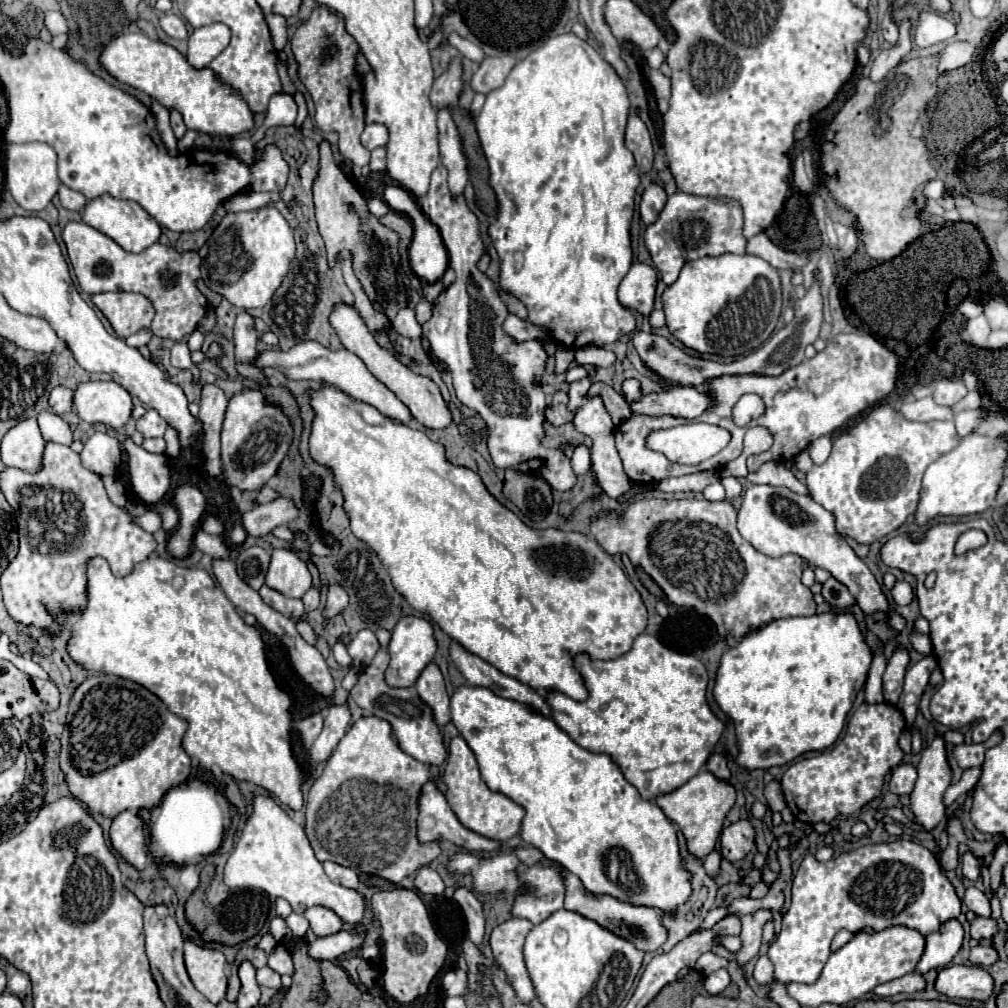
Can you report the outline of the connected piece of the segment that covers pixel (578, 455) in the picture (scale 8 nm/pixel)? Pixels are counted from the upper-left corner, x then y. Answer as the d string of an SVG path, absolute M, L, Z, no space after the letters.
M576 445L574 447L571 466L577 476L591 471L592 461L590 461L590 449L586 445Z

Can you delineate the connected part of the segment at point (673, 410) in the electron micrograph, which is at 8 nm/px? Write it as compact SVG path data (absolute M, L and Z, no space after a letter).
M690 385L648 393L642 395L638 401L630 403L632 415L648 415L648 417L672 415L682 419L694 419L704 409L708 409L708 397L704 397L700 389Z

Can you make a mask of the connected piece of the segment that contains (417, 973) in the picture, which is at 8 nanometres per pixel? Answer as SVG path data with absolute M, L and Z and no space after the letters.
M400 887L392 891L374 893L370 899L370 907L374 915L372 921L380 929L386 993L398 1003L410 1003L416 997L426 995L432 979L442 969L448 953L446 943L436 935L426 905L416 895L416 891Z

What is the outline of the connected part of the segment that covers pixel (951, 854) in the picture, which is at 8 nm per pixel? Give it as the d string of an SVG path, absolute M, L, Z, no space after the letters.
M950 845L942 851L940 855L940 867L944 871L952 871L958 867L958 847L956 849L950 849Z

